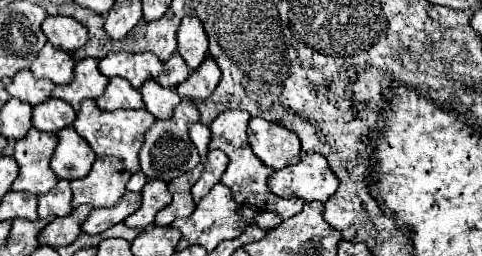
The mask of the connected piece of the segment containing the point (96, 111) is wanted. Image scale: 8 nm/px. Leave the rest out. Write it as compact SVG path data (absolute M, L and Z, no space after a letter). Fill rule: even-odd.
M84 100L82 108L74 120L74 130L90 144L90 148L94 150L94 154L98 158L104 156L116 156L126 170L132 174L140 168L138 164L138 152L144 144L144 134L146 130L154 124L154 116L150 116L150 112L146 112L144 108L140 110L114 110L114 112L102 112L100 108L96 108L94 100Z

